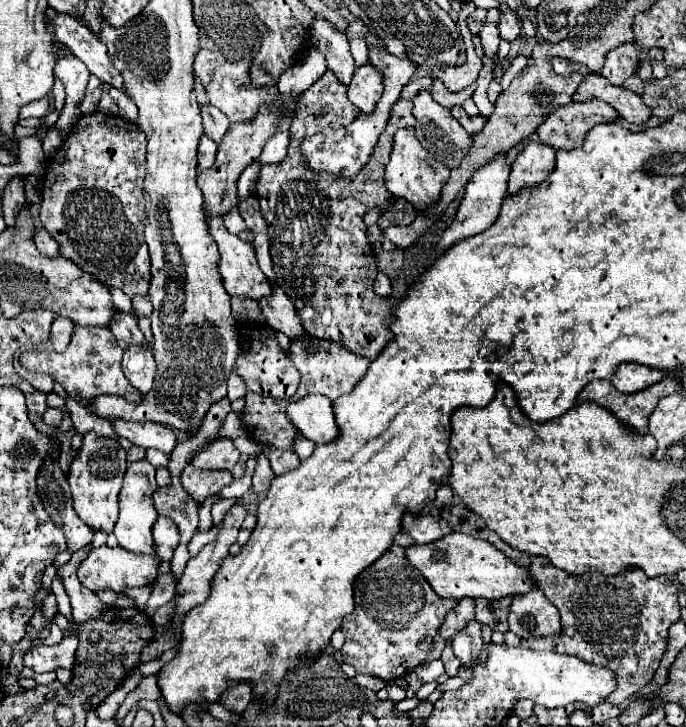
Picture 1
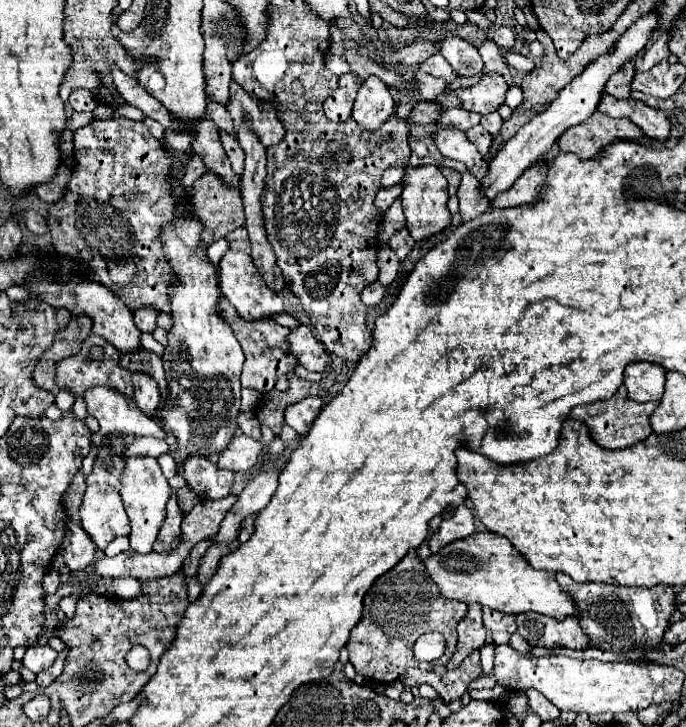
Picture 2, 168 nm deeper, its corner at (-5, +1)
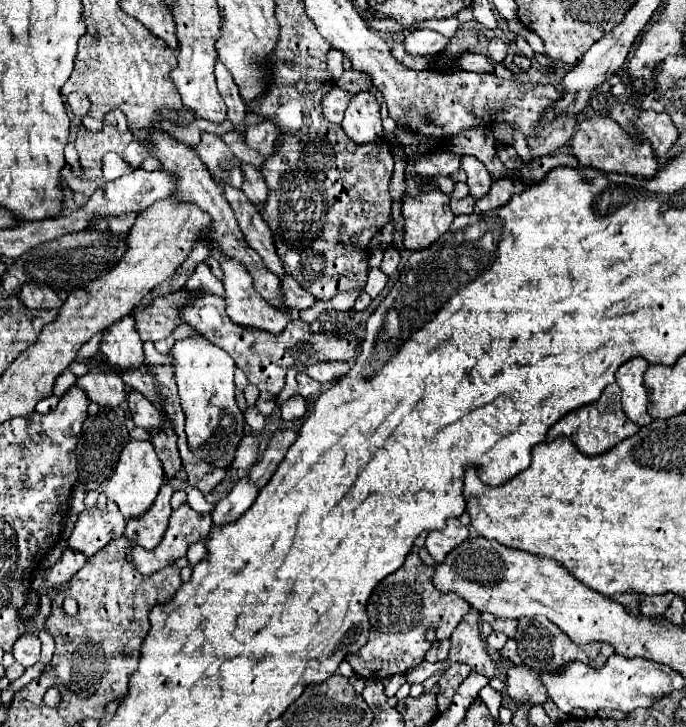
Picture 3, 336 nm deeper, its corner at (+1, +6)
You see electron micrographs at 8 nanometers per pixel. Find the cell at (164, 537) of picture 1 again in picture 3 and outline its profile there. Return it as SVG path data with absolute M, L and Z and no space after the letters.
M164 484L152 504L150 510L146 510L142 516L132 518L126 522L124 536L134 540L142 548L156 548L168 528L168 518L172 514L170 498L174 494L174 488L170 484Z

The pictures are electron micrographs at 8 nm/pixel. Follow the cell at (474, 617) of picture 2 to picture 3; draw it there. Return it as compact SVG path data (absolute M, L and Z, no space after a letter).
M472 608L464 620L458 624L458 628L452 632L452 646L448 654L448 664L454 662L464 662L468 664L474 672L486 676L488 680L496 676L498 668L494 658L486 650L486 642L482 640L480 634L480 624L478 624L480 612Z

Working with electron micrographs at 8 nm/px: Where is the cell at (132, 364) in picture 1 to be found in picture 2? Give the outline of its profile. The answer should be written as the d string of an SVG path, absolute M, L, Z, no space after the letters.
M132 373L132 383L134 383L134 401L136 405L150 415L156 405L160 403L160 393L158 385L154 385L152 377L146 377L146 373Z

